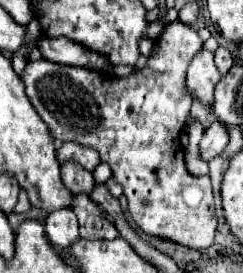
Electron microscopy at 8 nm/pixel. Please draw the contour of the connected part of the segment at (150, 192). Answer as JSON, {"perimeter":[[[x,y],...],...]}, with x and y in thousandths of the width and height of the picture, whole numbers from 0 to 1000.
{"perimeter":[[[716,73],[642,147],[601,242],[535,271],[527,286],[420,278],[412,264],[263,242],[198,220],[123,220],[107,234],[91,300],[107,315],[115,366],[189,447],[222,513],[296,513],[403,549],[420,593],[461,615],[469,659],[502,674],[510,718],[527,725],[527,784],[543,791],[568,842],[790,916],[848,916],[881,894],[881,857],[897,835],[872,674],[856,645],[798,645],[765,623],[757,586],[724,586],[724,564],[749,549],[741,484],[782,410],[782,352],[757,337],[765,249],[815,176],[831,176],[831,147],[807,110],[749,88],[741,73]]]}

